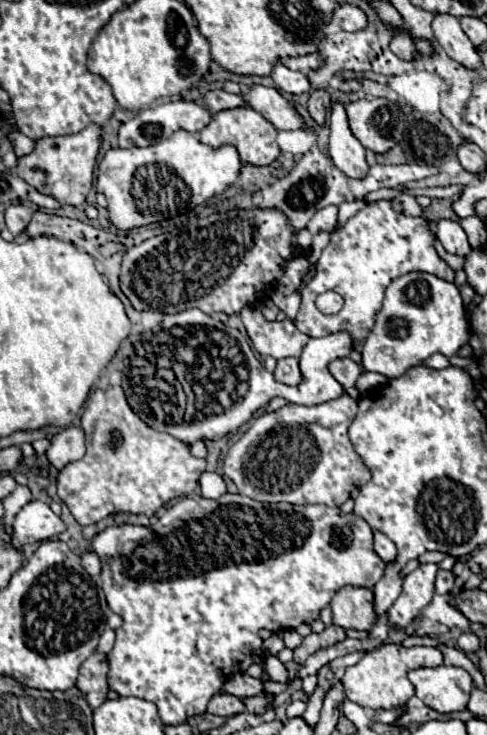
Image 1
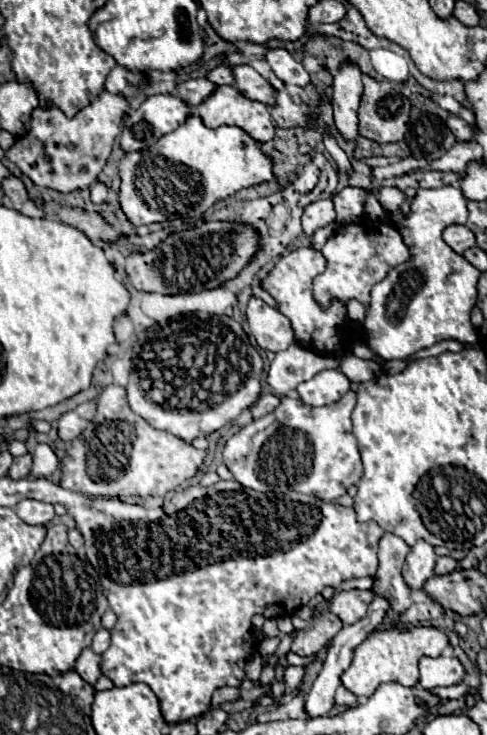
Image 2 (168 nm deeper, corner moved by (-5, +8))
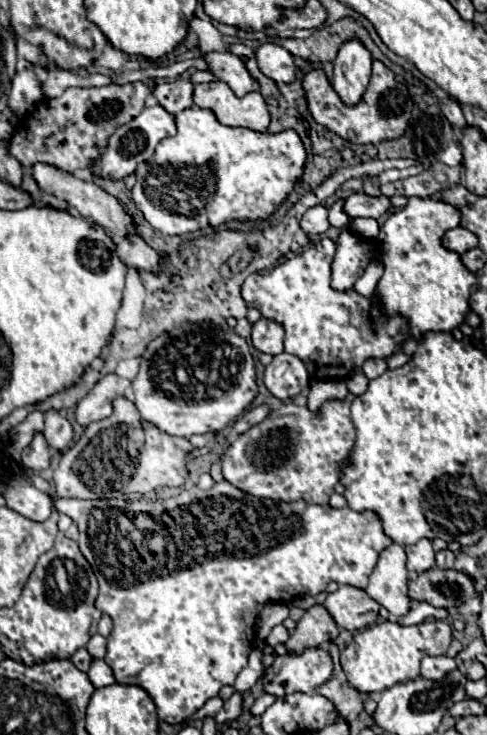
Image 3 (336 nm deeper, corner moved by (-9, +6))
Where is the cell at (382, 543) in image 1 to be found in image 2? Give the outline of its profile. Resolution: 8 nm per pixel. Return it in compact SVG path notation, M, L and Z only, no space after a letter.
M385 534L379 540L379 566L373 576L373 594L389 600L389 608L393 614L405 612L411 602L411 590L401 576L401 566L405 556L409 554L409 546L395 534Z

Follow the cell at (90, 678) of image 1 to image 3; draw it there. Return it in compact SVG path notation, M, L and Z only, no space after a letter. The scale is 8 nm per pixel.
M81 648L81 650L77 650L77 654L73 654L73 658L71 658L71 662L81 670L81 672L89 672L89 666L91 666L91 656L89 656L89 652L85 650L85 648Z

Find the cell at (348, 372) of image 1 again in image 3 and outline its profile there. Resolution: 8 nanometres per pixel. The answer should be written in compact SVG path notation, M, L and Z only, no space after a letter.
M277 354L273 356L273 362L265 368L265 386L267 390L279 398L289 400L303 392L307 388L307 382L311 380L307 366L301 358L293 354Z

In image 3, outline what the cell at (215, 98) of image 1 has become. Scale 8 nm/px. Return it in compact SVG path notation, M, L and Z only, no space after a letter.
M175 80L175 82L163 82L155 86L155 96L159 100L159 104L169 110L171 114L179 114L185 108L191 108L193 102L193 88L195 84L189 80Z

